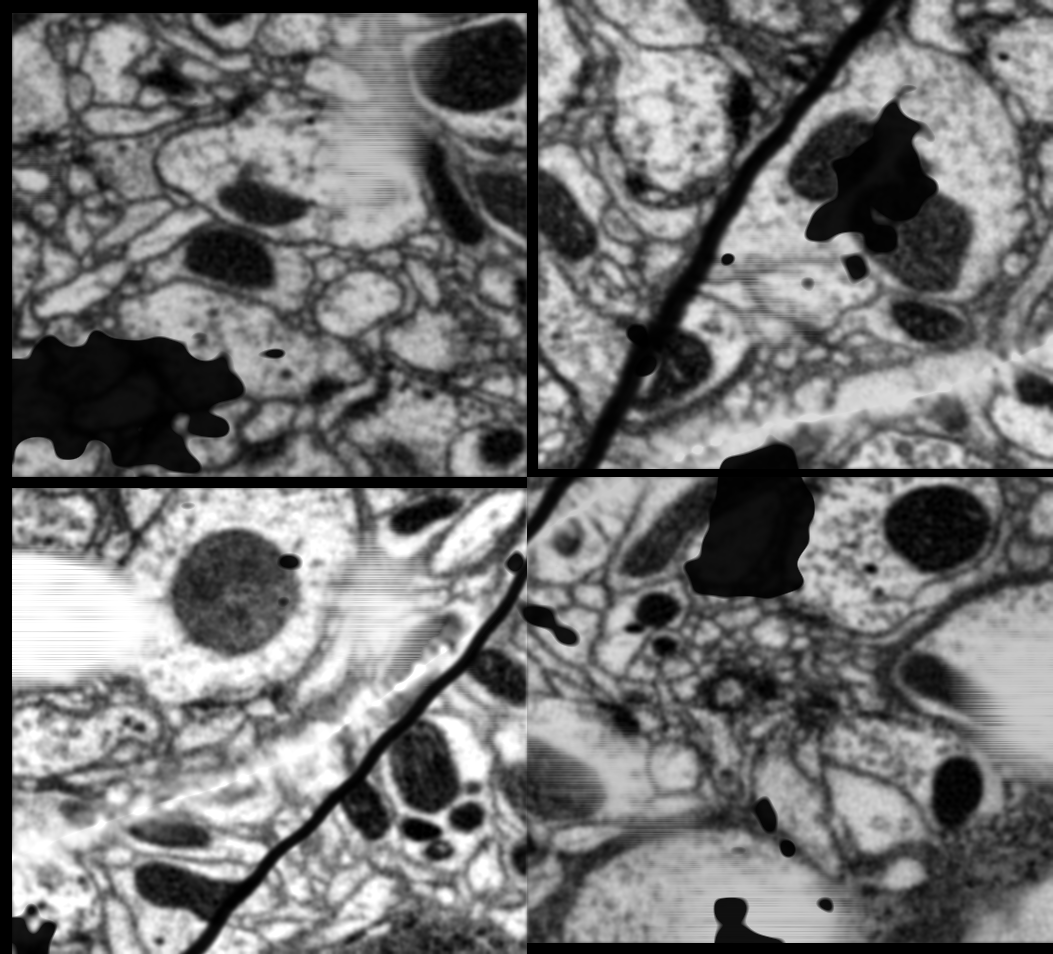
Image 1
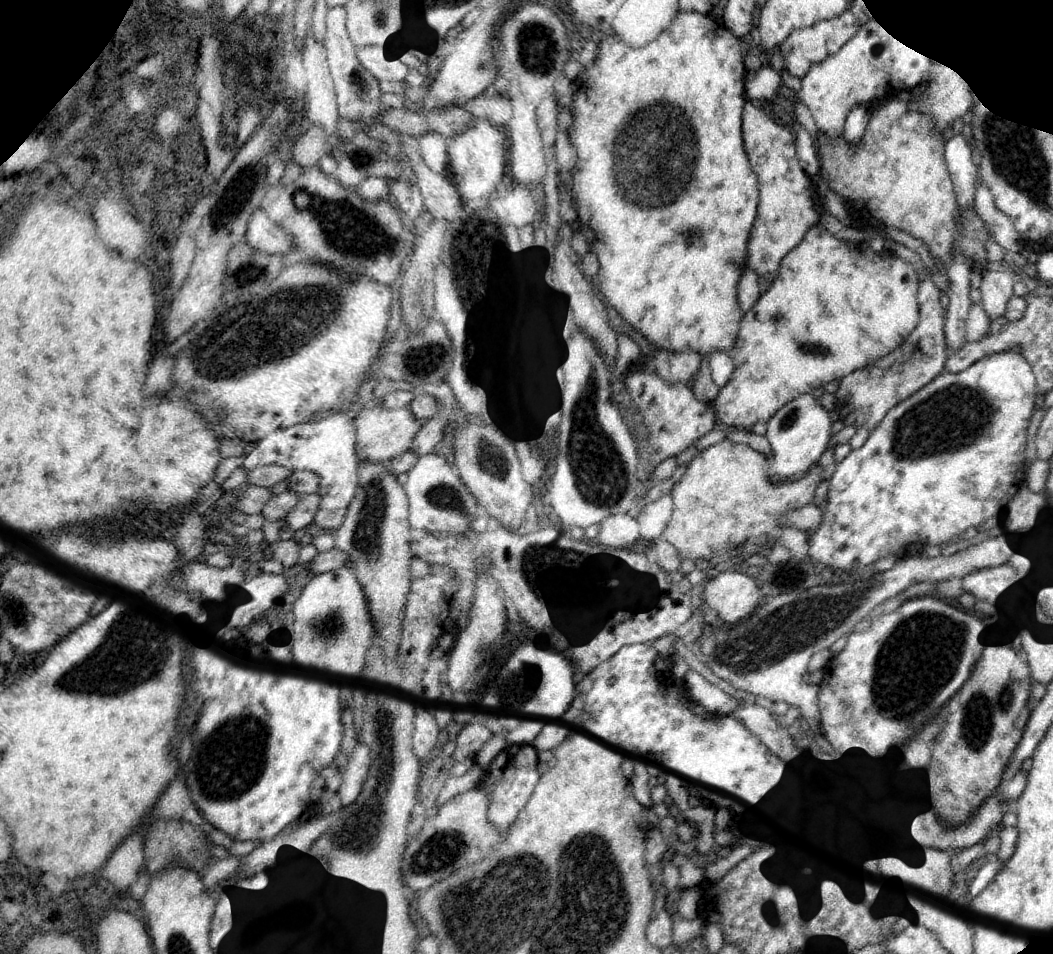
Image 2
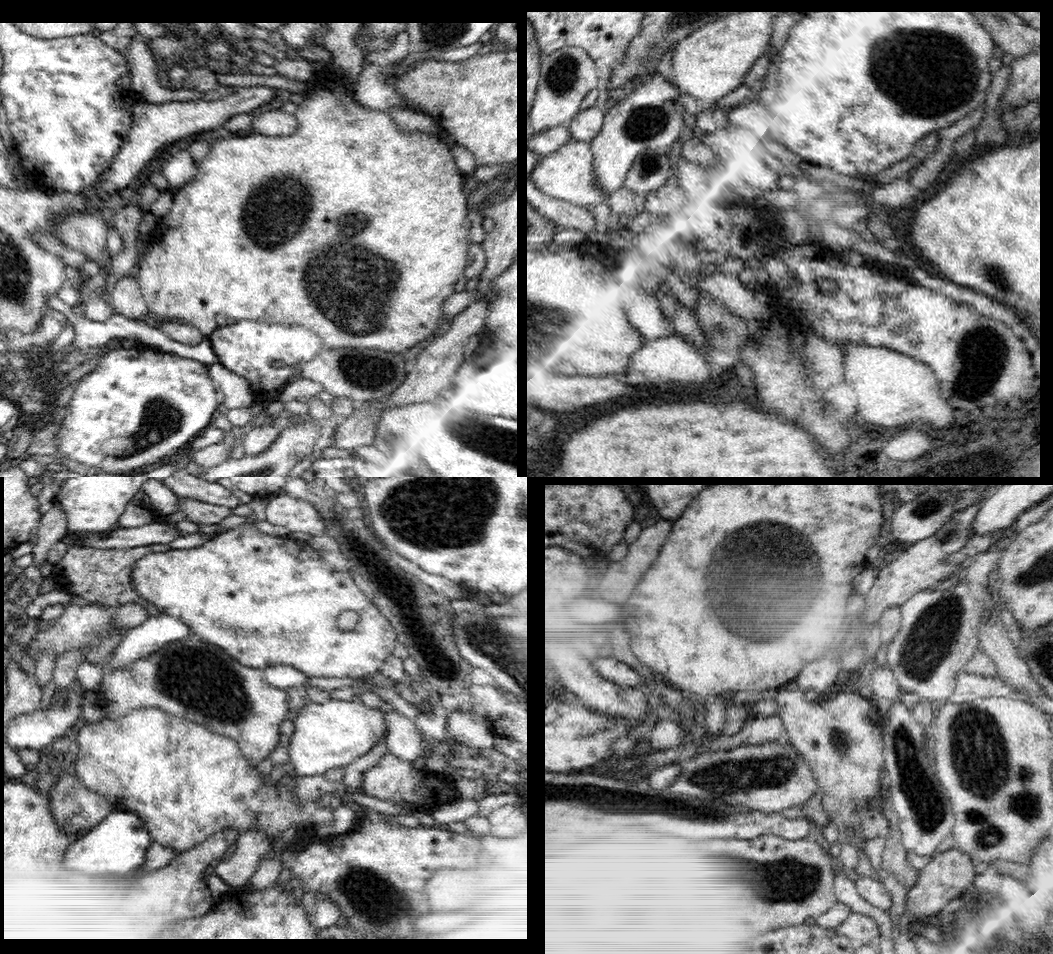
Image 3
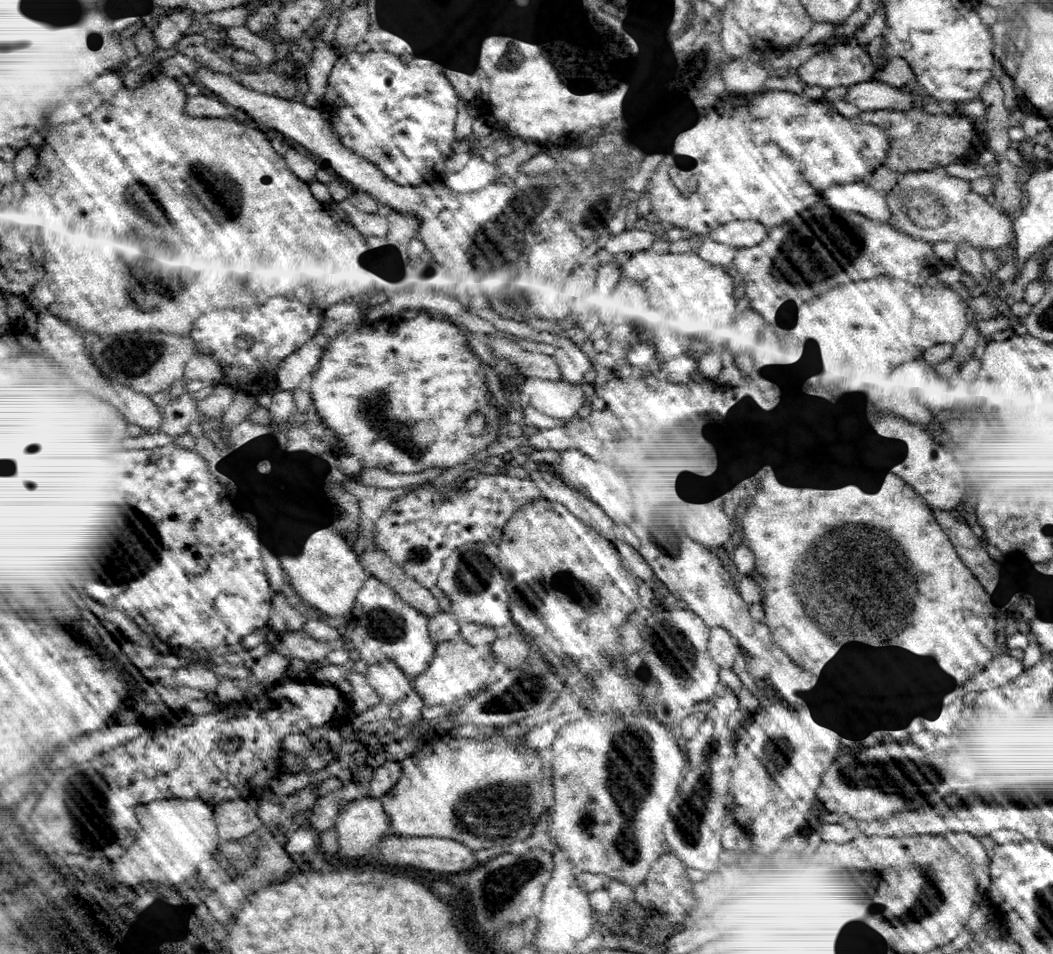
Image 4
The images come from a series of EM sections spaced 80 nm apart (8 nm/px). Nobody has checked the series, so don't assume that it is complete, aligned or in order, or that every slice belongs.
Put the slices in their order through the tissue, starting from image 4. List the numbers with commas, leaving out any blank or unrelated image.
4, 3, 1, 2

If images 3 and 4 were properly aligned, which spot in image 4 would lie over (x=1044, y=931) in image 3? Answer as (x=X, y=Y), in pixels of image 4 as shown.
(x=560, y=930)

